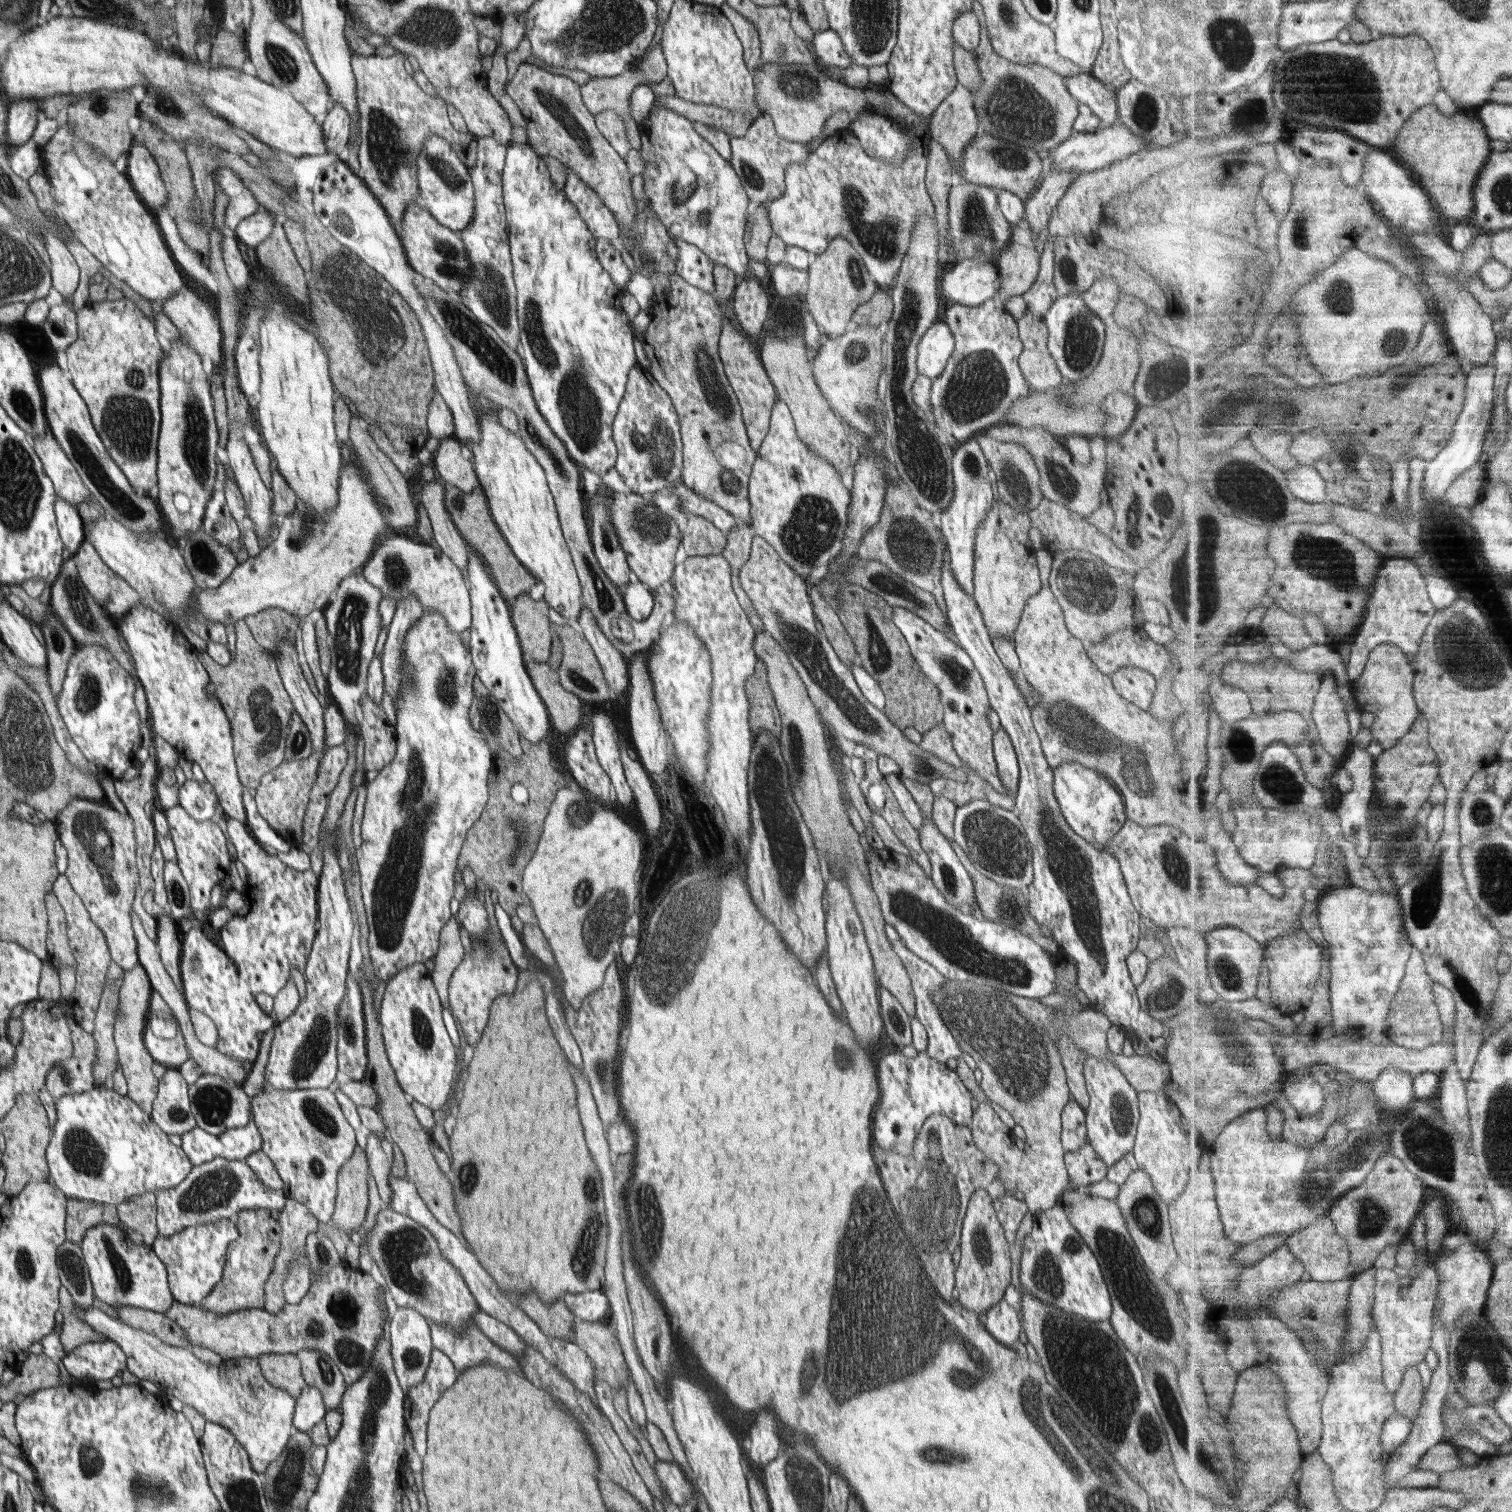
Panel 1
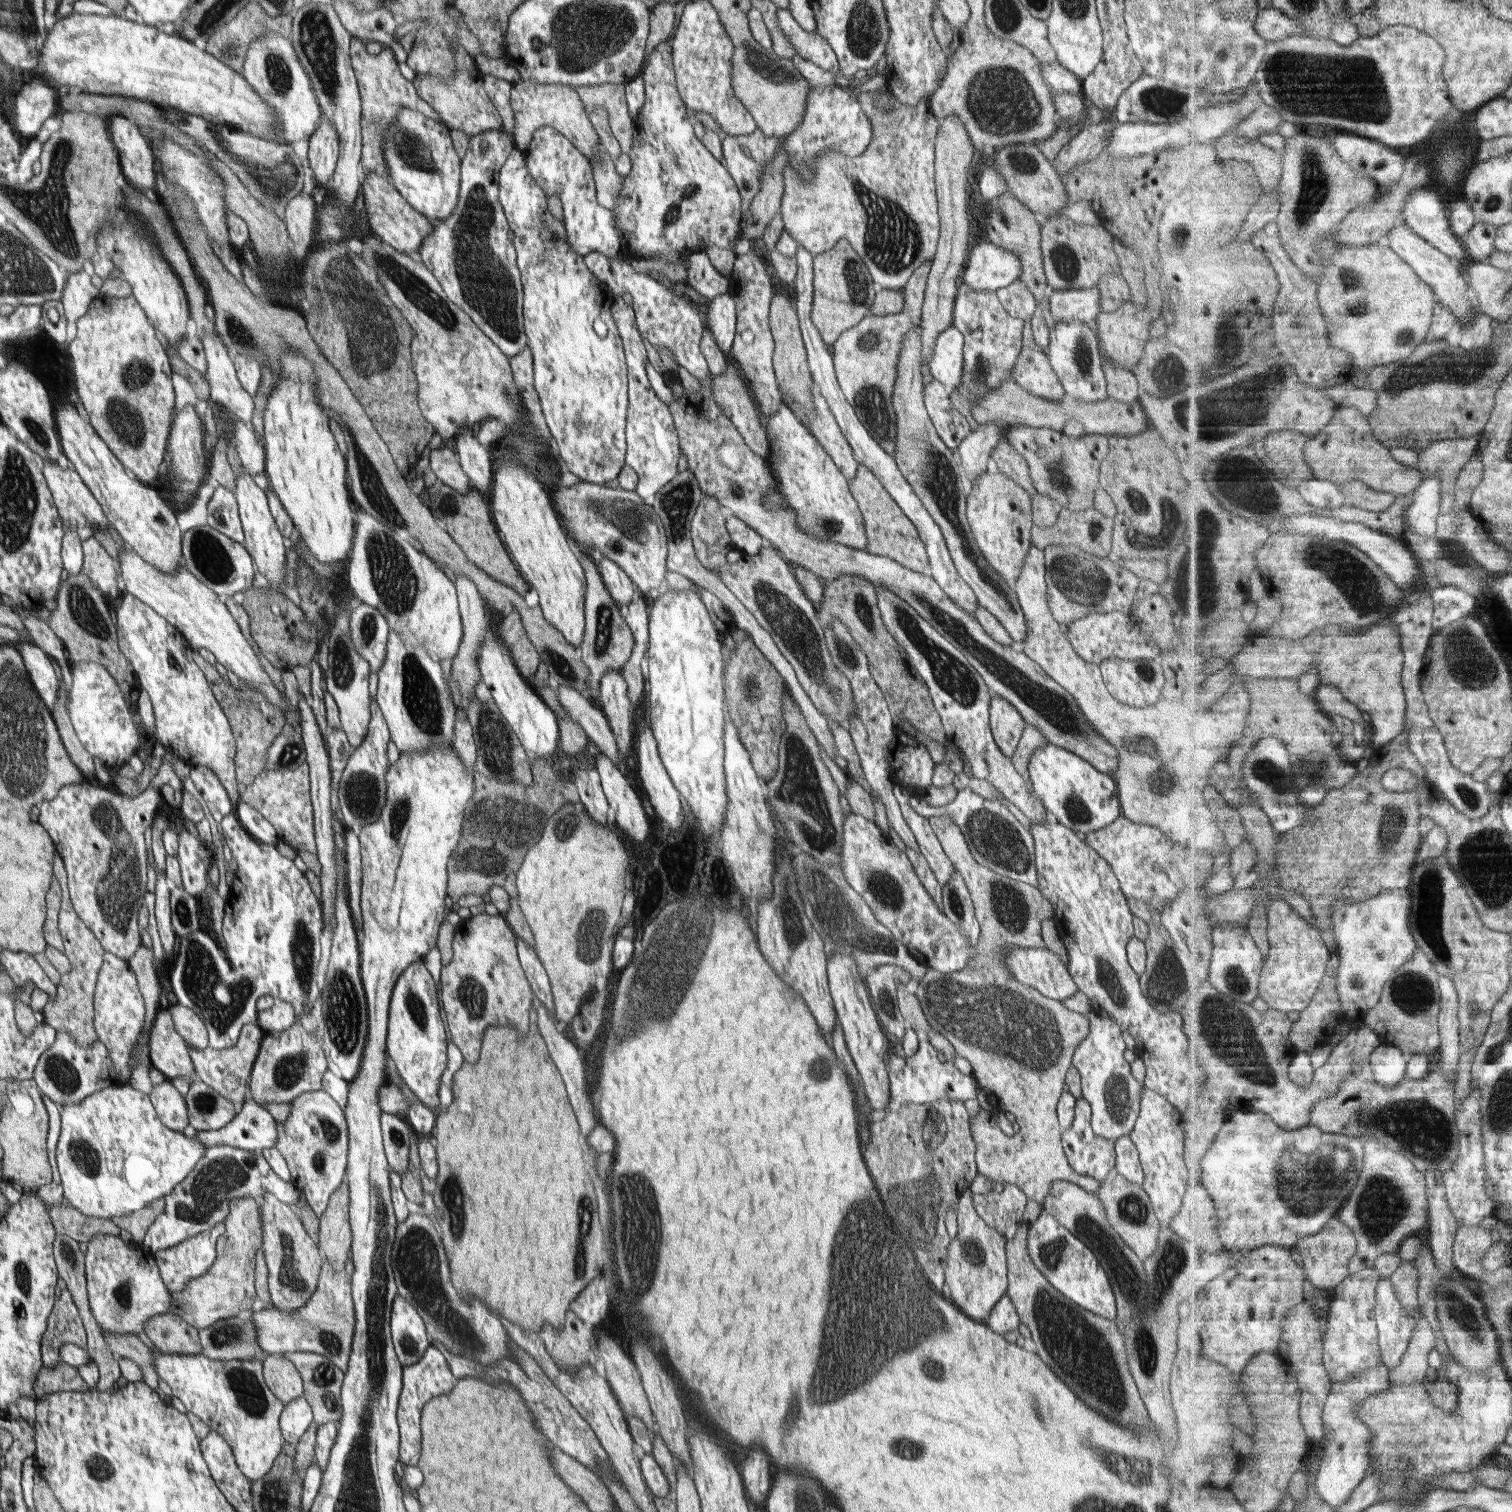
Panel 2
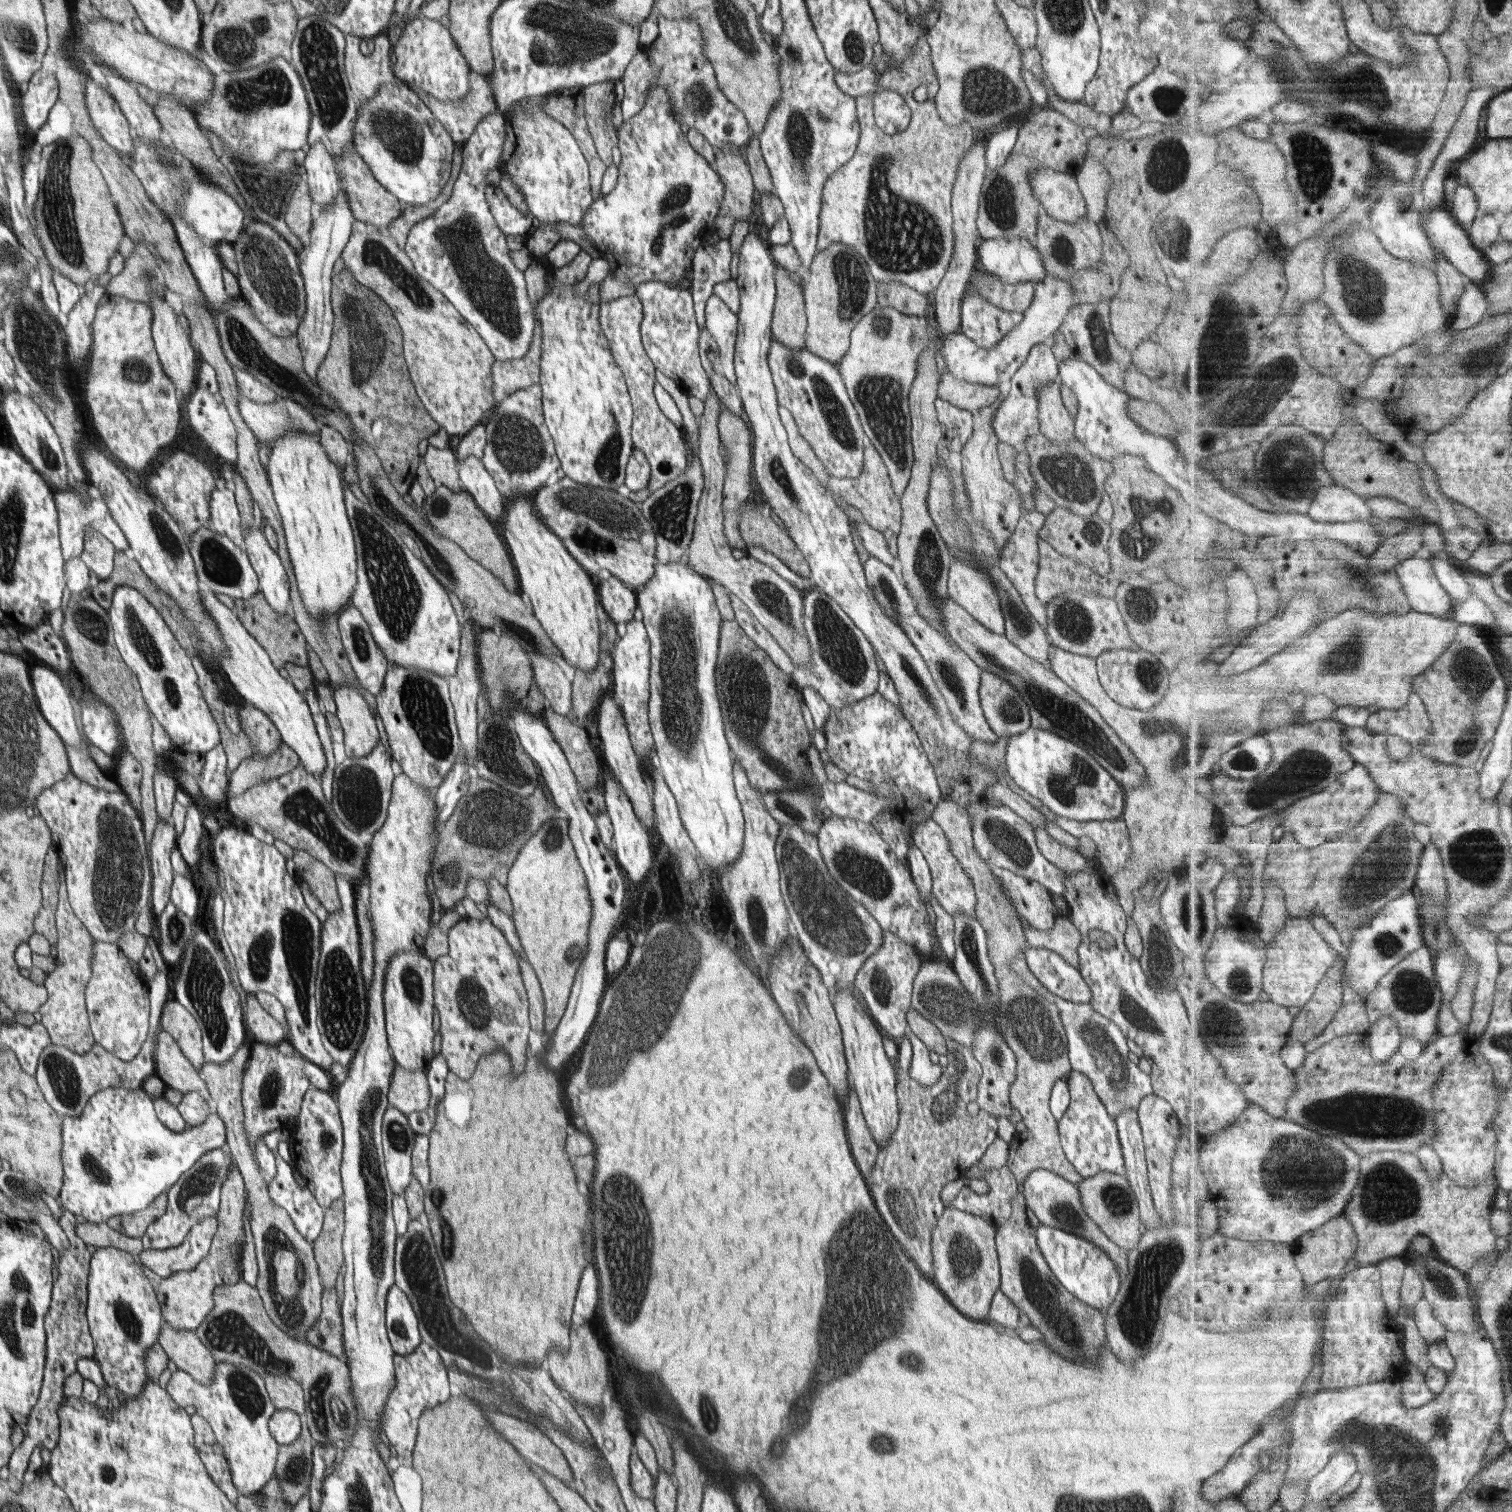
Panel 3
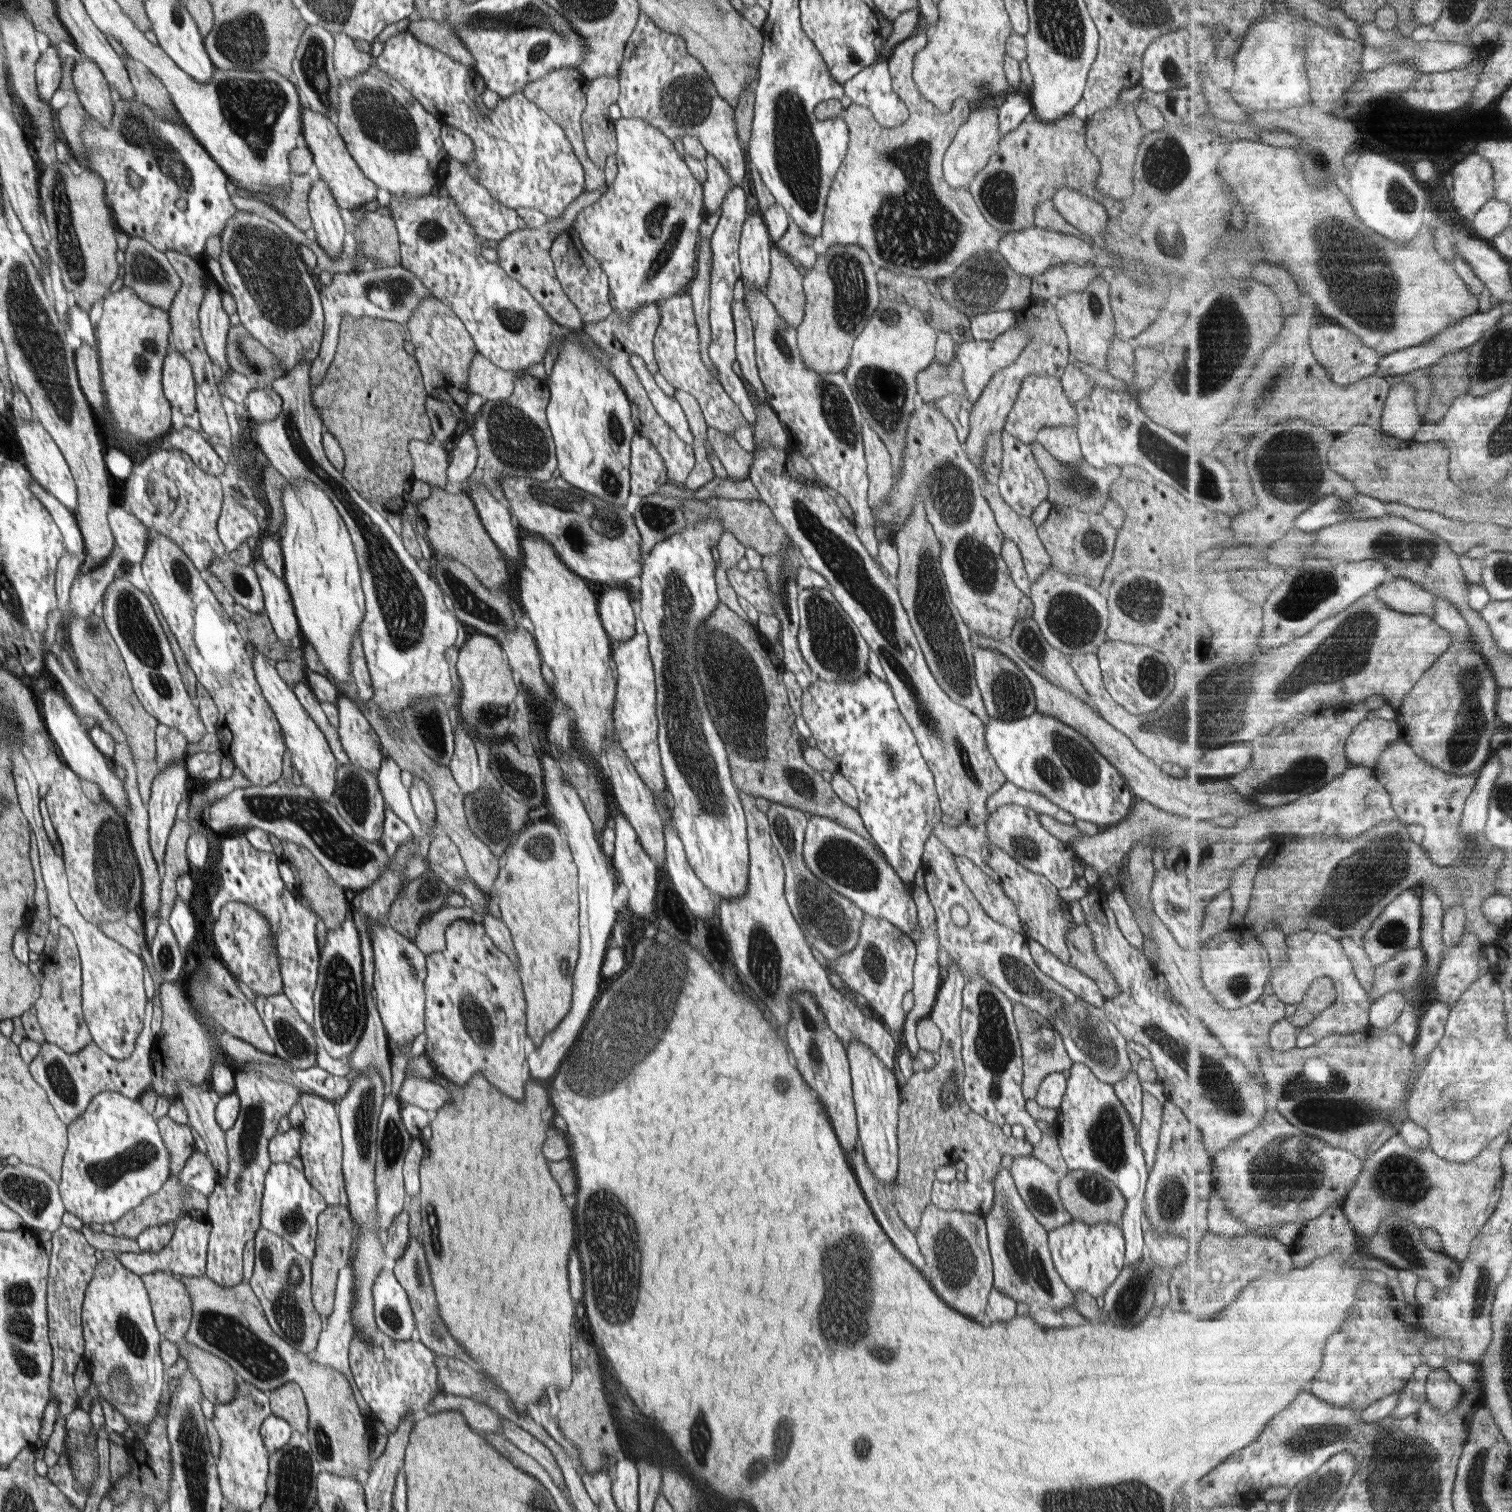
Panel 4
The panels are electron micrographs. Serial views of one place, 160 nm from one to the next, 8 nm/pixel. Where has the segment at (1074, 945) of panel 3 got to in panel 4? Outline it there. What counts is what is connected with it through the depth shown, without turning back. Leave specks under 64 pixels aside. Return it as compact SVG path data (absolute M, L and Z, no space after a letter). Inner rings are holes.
M1086 924L1076 925L1066 934L1066 947L1070 951L1070 965L1089 976L1106 999L1118 994L1114 977L1107 970L1106 963L1102 963L1096 955L1094 937Z

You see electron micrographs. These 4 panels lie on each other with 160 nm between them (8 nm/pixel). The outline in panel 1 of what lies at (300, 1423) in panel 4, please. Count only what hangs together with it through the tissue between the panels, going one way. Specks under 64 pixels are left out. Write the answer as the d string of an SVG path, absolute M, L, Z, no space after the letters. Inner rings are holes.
M268 1353L261 1354L258 1359L264 1378L275 1387L288 1391L294 1398L308 1387L296 1354Z

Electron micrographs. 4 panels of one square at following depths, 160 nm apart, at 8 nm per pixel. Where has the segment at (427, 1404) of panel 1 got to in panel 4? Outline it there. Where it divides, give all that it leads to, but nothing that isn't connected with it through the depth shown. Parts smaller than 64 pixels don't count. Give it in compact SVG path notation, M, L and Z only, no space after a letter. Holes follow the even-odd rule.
M375 1328L371 1338L365 1340L355 1332L349 1346L349 1365L372 1417L382 1422L390 1435L396 1433L406 1413L424 1416L426 1404L440 1391L435 1354L417 1337L395 1340Z

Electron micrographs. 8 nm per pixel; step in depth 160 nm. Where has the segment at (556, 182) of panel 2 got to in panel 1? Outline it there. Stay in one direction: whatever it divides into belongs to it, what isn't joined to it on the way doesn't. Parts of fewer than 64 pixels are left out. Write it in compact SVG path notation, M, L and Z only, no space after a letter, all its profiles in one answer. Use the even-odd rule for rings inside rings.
M567 164L567 181L565 193L576 205L580 216L588 225L592 238L606 238L606 242L616 242L621 230L615 216L604 206L595 190L592 190Z

